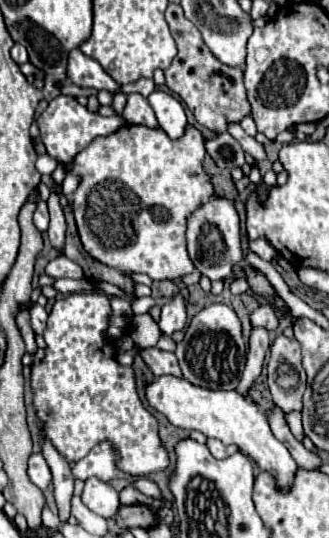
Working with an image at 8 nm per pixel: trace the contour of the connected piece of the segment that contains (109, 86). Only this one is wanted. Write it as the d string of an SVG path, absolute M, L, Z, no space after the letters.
M73 50L69 54L69 80L83 88L95 88L95 90L107 90L113 94L112 108L117 114L121 114L127 104L127 94L121 92L121 84L117 84L99 62L87 58L81 50Z

